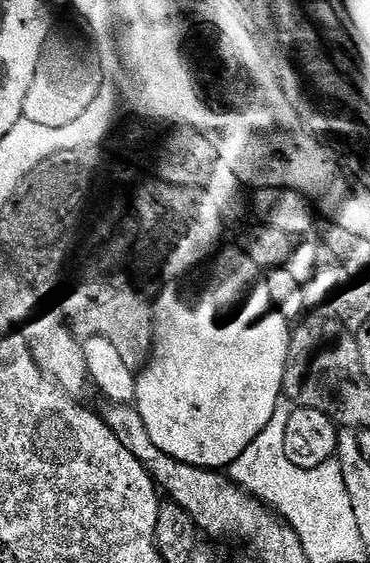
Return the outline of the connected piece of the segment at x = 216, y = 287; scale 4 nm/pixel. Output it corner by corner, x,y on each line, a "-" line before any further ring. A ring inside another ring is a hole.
239,249
224,251
222,250
200,273
190,274
186,279
176,279
173,283
167,283
161,288
156,299
153,300
153,351
149,354
148,363
136,376
135,406
143,417
143,425
147,425
147,433
151,433
151,441
155,441
155,445
159,445
163,453
187,465
210,469
228,469
241,456
243,449
247,449
247,445
251,445
251,441
255,441
255,437
263,433
263,425
271,421
271,413
275,413
277,402
283,398
281,386
291,338
290,320
282,317
273,308
271,293
267,293
265,275
261,268
257,267
255,261
251,261
251,257
247,257

